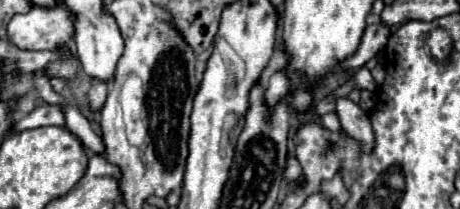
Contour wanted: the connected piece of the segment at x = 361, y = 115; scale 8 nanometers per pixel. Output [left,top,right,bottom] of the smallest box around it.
[335,98,373,150]

